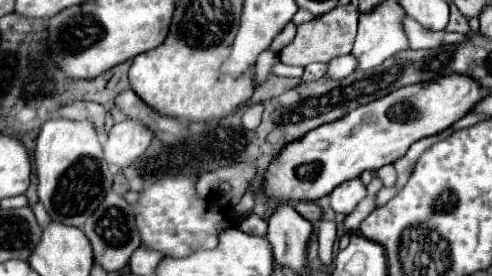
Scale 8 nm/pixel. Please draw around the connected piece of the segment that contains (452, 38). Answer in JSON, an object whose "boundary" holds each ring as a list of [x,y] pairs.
{"boundary":[[[405,17],[405,33],[409,37],[411,49],[437,49],[441,45],[459,45],[467,41],[467,35],[461,33],[447,33],[447,31],[429,31],[423,29],[411,17]]]}

